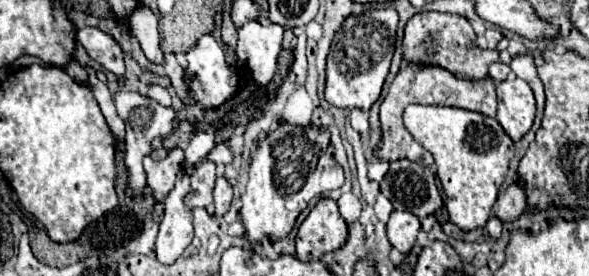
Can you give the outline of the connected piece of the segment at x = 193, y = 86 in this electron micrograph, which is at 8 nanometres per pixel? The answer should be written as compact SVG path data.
M213 38L199 40L199 42L203 42L203 44L197 44L193 50L189 50L185 54L187 64L189 64L185 68L185 82L187 82L189 94L193 96L193 100L197 102L199 108L217 108L237 92L241 78L239 78L237 70L225 62L223 50L219 46L215 46Z

